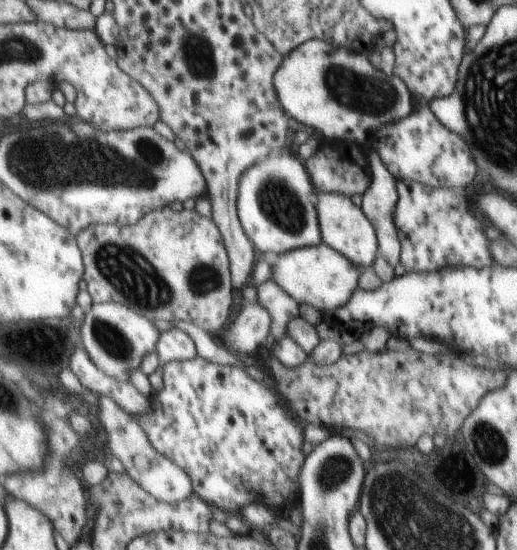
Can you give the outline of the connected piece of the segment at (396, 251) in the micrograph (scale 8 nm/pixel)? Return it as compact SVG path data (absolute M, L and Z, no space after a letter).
M373 149L369 155L374 180L369 191L362 196L361 206L378 235L378 253L381 253L393 267L397 267L402 263L402 239L396 224L396 207L399 201L396 177L393 177L389 169L383 165L377 149Z

